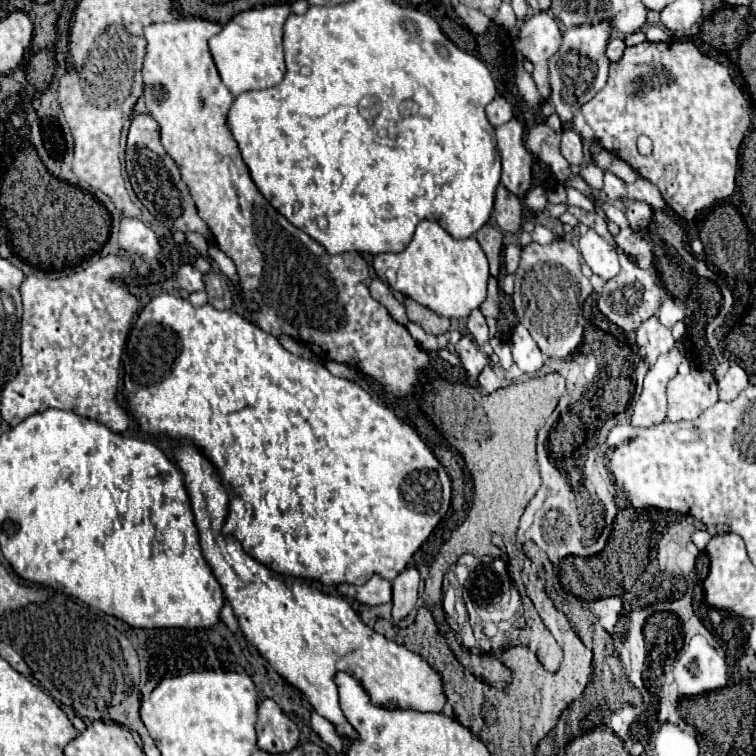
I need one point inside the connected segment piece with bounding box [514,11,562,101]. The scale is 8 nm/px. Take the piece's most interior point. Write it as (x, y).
(539, 39)

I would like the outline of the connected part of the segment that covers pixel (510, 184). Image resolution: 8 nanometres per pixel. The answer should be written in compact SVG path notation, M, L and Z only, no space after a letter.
M516 119L496 127L498 151L502 157L504 187L524 199L532 183L532 153L526 149L525 128Z

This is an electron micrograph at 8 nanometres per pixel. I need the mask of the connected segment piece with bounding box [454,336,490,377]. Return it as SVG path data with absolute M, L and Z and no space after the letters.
M462 336L462 338L456 343L455 351L460 359L460 365L462 369L466 369L466 372L470 377L478 377L480 371L488 365L488 355L482 353L477 344L468 336Z

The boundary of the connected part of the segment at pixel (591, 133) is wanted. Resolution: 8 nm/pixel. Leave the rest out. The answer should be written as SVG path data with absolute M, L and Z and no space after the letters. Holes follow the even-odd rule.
M670 41L670 43L640 43L640 45L634 45L634 47L626 47L624 51L624 57L618 61L618 63L610 63L610 75L608 75L608 83L606 87L592 99L588 101L586 105L580 107L580 111L576 113L576 121L574 121L574 127L580 131L580 135L588 141L588 139L598 139L598 143L608 149L610 153L618 155L622 161L626 161L642 179L654 183L664 201L684 219L692 221L694 215L710 205L714 205L716 201L720 199L726 199L730 197L734 191L736 191L736 169L738 169L738 149L740 149L740 143L748 131L748 125L750 125L751 107L748 99L744 96L744 93L734 85L728 69L720 63L716 63L714 59L702 55L698 51L698 47L694 43L684 43L684 41ZM644 133L652 139L652 153L650 155L640 155L638 153L638 147L636 147L636 137Z

